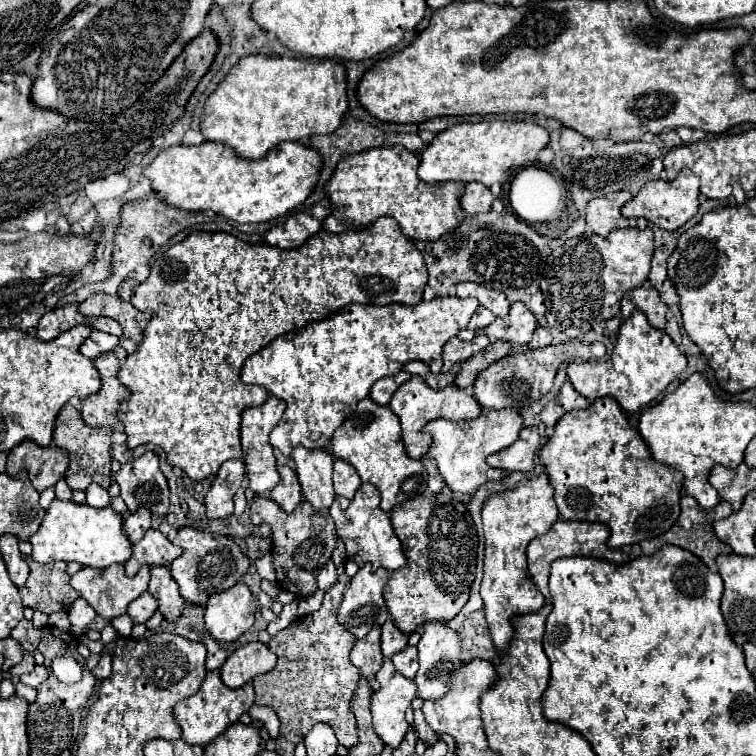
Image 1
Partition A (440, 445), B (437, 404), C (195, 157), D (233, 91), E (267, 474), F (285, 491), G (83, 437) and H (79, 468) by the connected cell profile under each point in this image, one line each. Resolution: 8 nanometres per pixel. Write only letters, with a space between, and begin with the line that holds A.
A
B
C
D
E
F
G H

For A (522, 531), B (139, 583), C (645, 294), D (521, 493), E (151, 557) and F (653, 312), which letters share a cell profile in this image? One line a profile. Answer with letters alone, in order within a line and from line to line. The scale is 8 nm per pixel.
A D
B
C F
E

